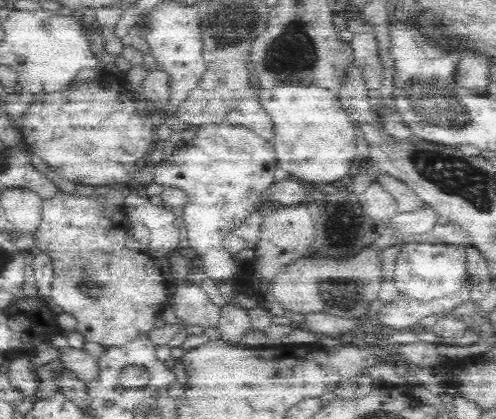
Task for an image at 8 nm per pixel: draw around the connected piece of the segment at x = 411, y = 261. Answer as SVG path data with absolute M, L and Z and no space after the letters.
M430 243L405 244L398 252L394 265L394 280L398 288L416 300L432 300L436 296L456 292L469 279L466 273L465 248Z

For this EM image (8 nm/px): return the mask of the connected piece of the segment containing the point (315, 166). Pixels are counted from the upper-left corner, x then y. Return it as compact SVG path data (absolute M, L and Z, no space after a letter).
M281 84L282 86L276 86L272 90L260 88L257 90L260 92L260 104L266 110L268 118L274 126L271 145L282 171L285 171L291 178L296 176L294 179L311 184L317 190L319 187L325 186L326 182L334 183L346 175L353 174L354 171L350 168L350 162L356 156L356 128L350 122L350 116L346 114L338 96L332 90L324 90L321 86L312 84Z

